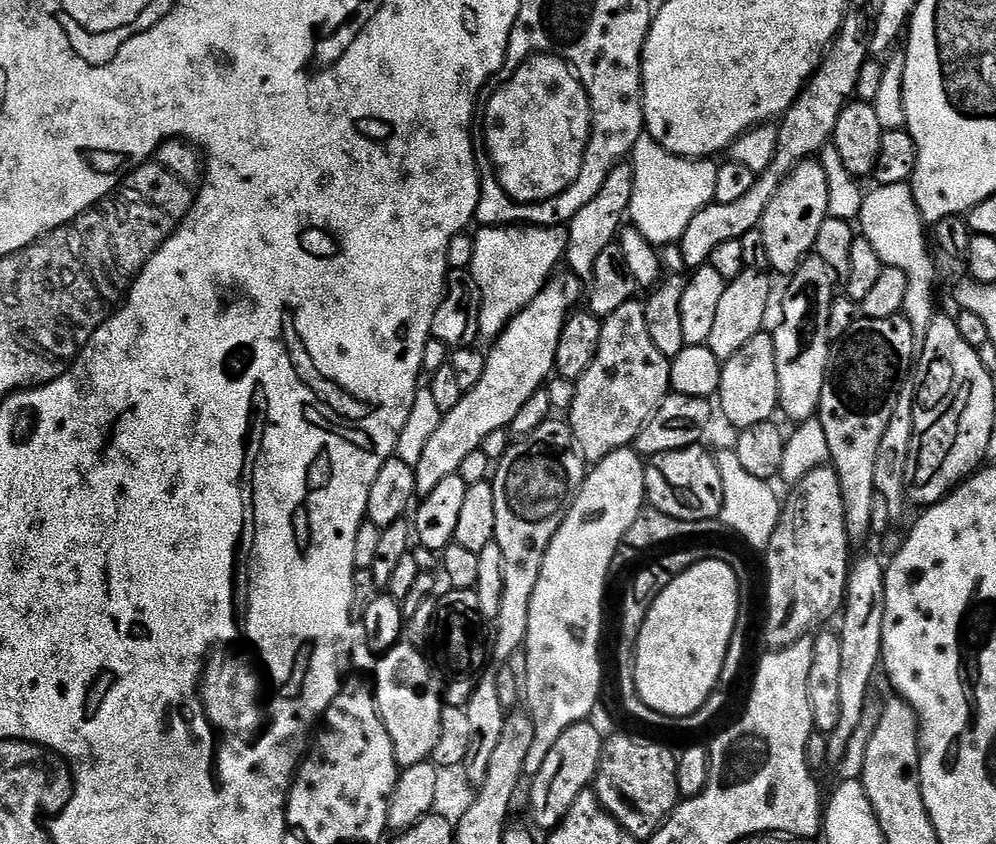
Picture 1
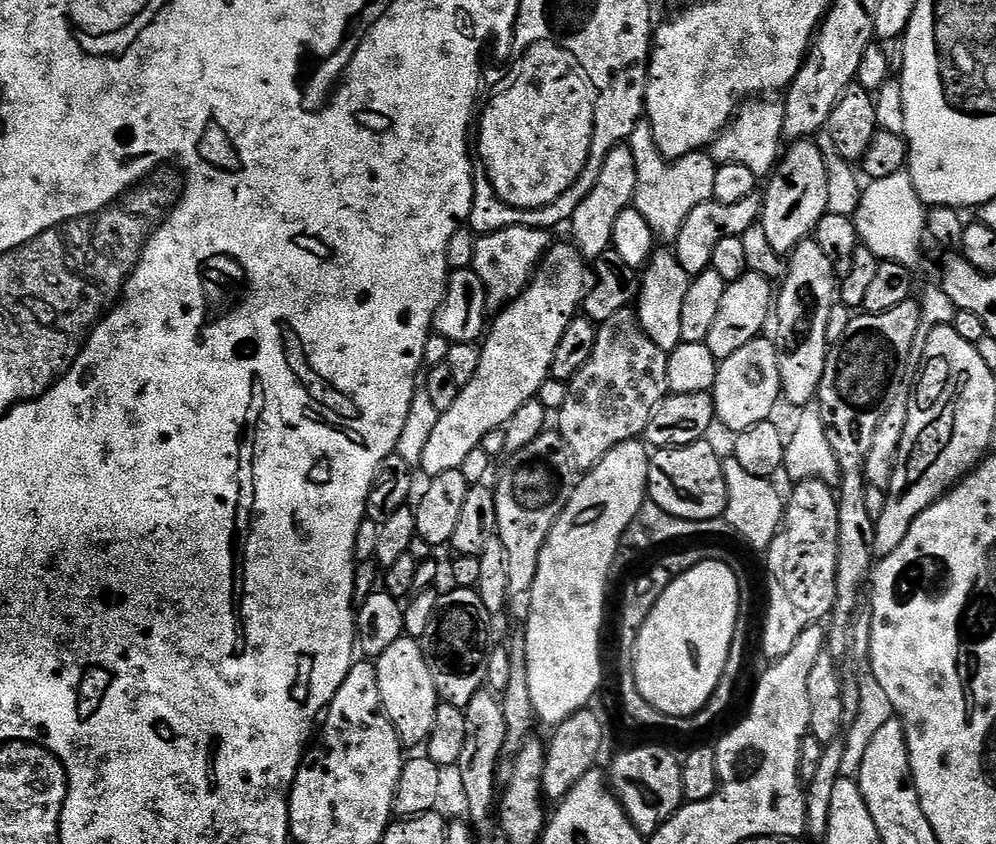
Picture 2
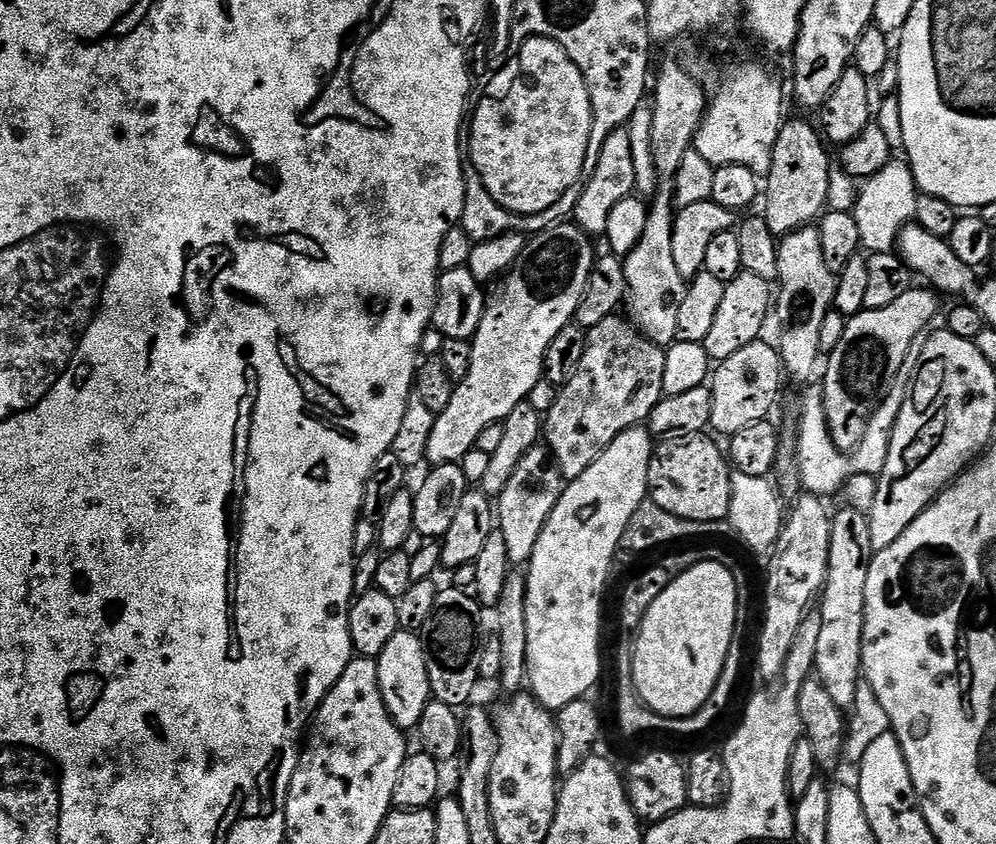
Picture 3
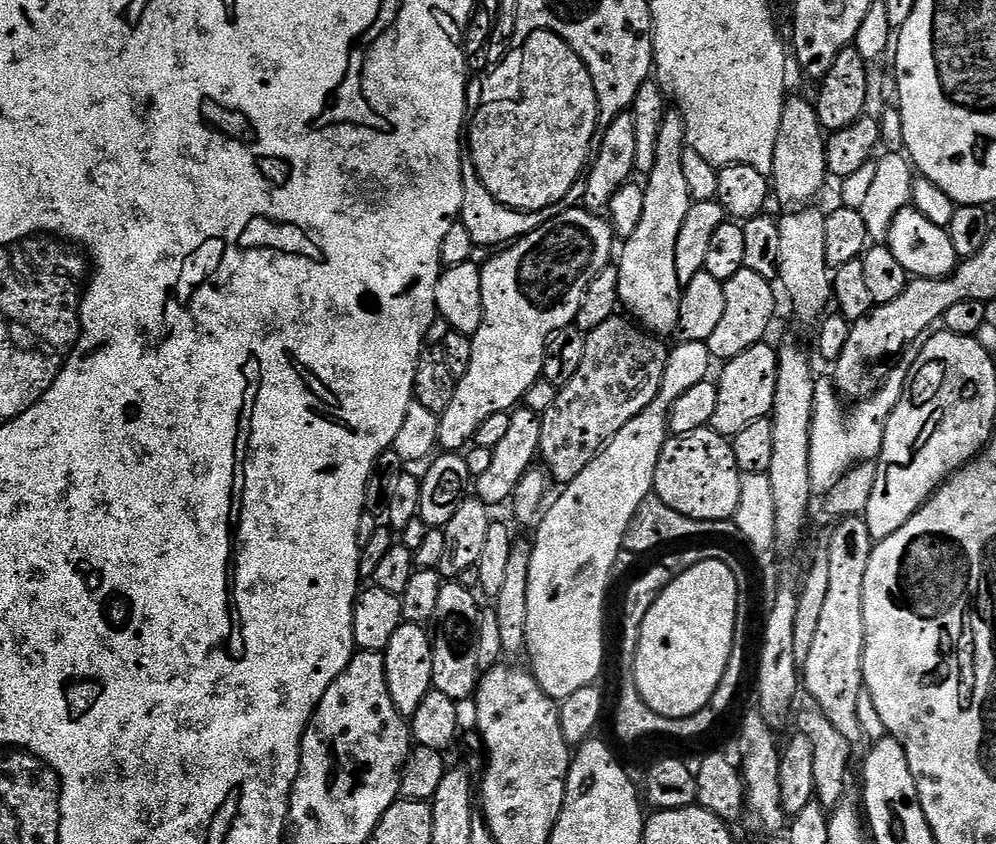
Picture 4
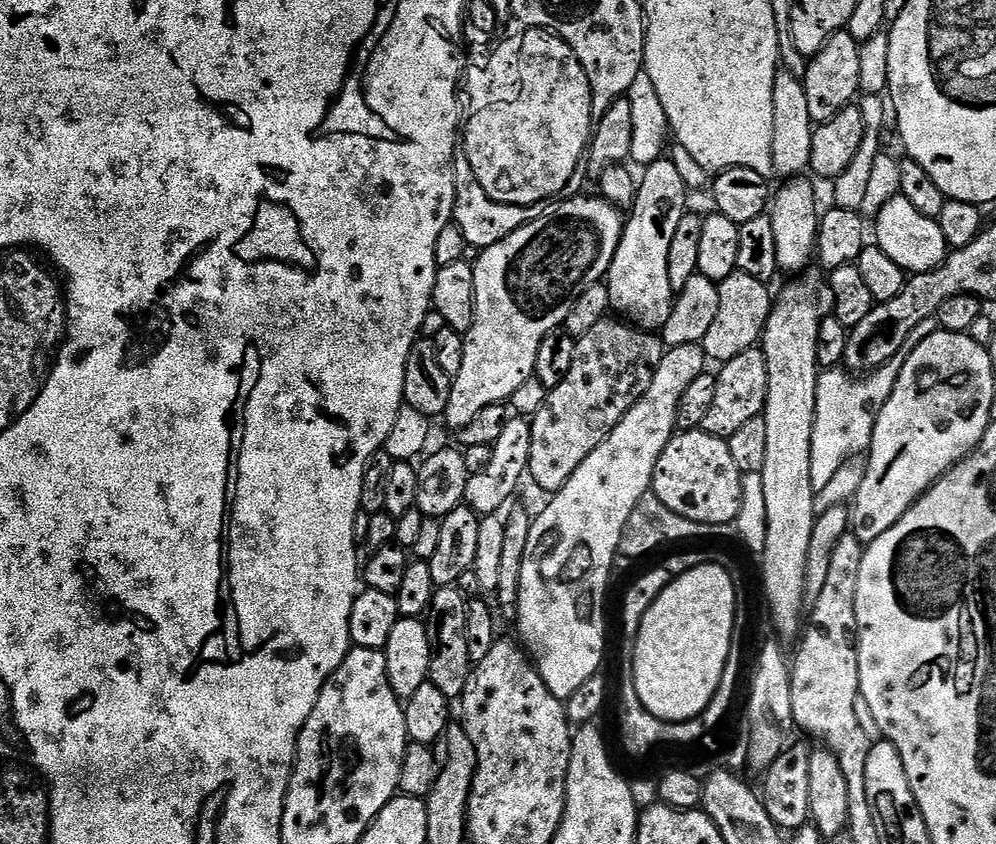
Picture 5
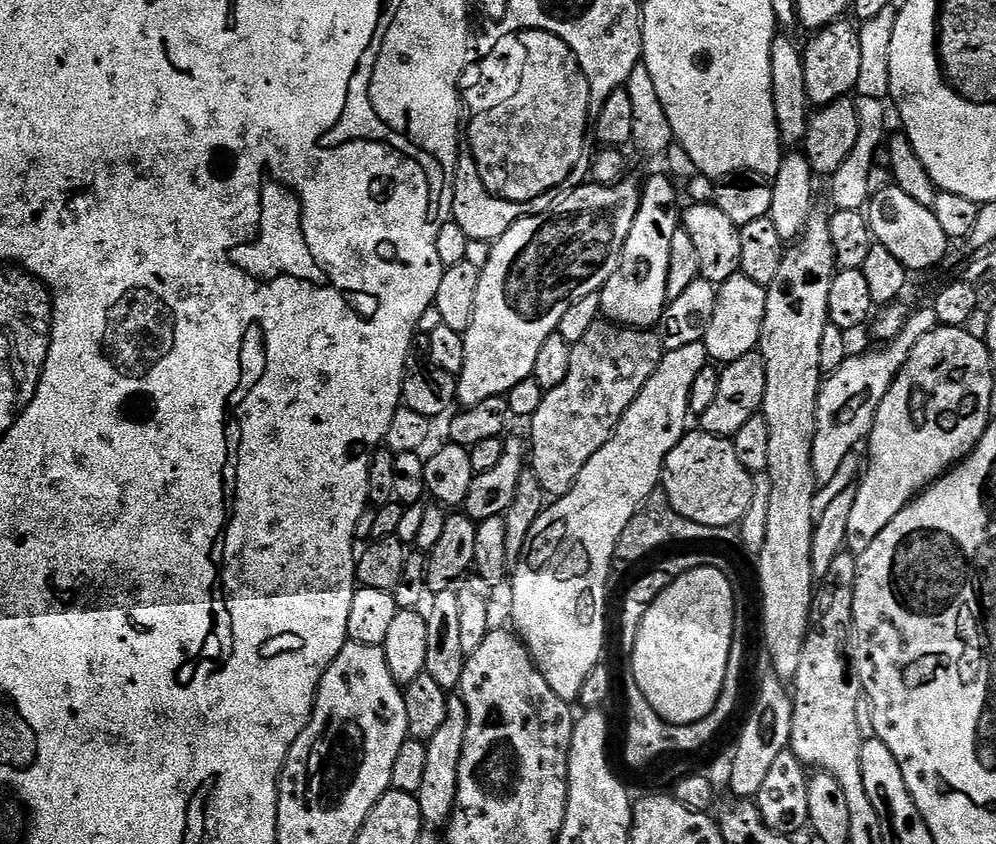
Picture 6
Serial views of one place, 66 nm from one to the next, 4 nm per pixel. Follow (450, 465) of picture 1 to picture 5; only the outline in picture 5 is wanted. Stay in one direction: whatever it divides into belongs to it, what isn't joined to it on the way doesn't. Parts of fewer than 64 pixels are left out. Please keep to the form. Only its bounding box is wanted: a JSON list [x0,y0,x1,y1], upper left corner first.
[442,194,626,430]

